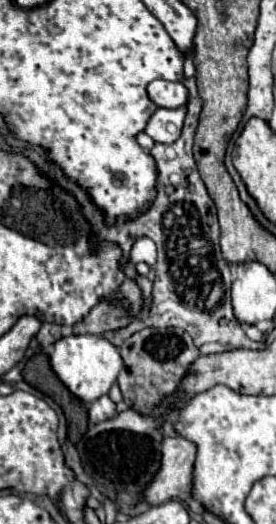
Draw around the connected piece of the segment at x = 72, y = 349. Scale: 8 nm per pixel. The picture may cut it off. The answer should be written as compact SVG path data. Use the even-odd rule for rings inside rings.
M71 334L71 336L63 336L53 344L53 352L51 352L51 368L55 370L55 374L59 376L59 380L83 402L93 402L99 396L107 394L109 388L115 384L119 370L123 368L123 360L117 352L117 348L101 338L101 336L93 336L93 334Z

